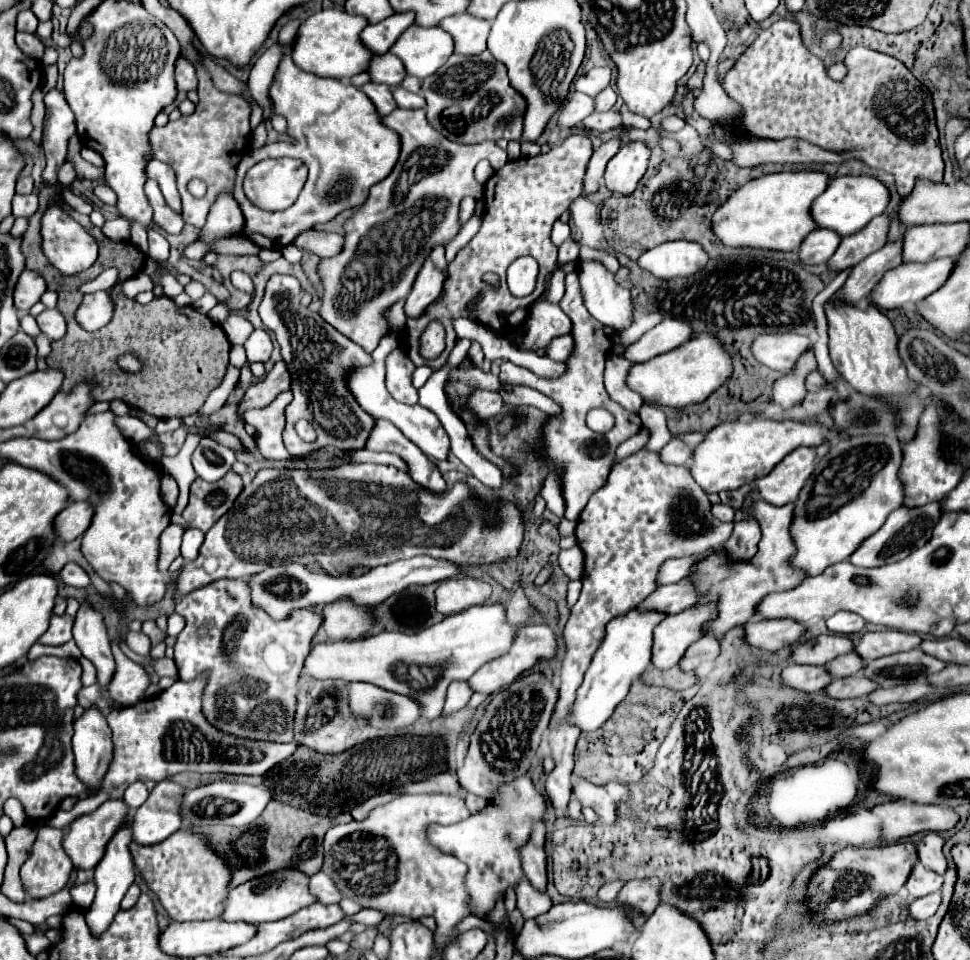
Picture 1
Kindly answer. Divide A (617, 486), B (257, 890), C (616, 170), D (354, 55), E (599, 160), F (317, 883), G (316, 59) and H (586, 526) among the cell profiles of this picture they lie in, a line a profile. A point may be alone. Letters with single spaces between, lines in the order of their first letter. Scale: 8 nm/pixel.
A H
B
C
D G
E
F

